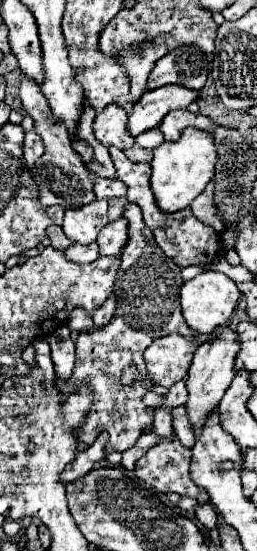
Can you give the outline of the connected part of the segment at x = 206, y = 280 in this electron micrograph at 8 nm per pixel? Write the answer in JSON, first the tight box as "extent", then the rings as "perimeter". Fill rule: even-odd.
{"extent":[181,271,241,333],"perimeter":[[[201,271],[195,279],[185,281],[181,287],[183,317],[191,325],[193,331],[213,333],[215,327],[221,327],[229,321],[229,317],[233,315],[233,311],[237,307],[239,297],[241,297],[241,293],[239,293],[235,281],[231,281],[227,275],[217,273],[217,271]]]}

